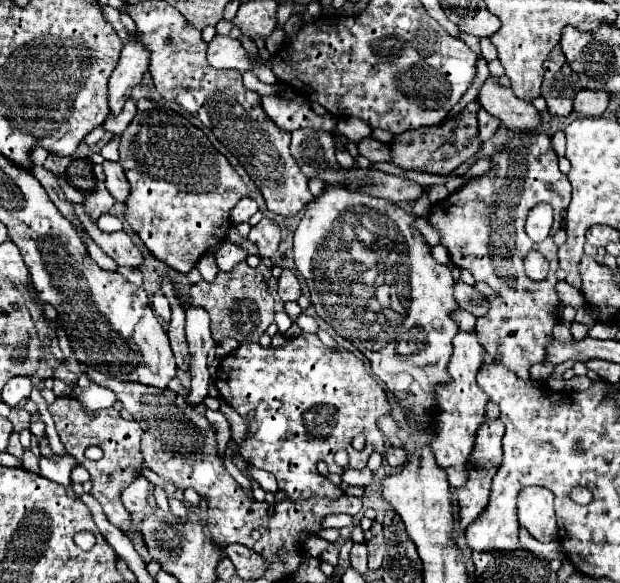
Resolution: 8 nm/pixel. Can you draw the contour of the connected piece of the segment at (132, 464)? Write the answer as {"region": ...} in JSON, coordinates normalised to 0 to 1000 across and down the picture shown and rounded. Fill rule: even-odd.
{"region":[[[115,678],[111,681],[92,681],[79,695],[79,705],[89,719],[92,743],[98,750],[98,760],[105,763],[108,777],[115,784],[121,784],[124,794],[134,798],[147,811],[147,822],[150,822],[147,849],[163,863],[176,894],[185,904],[192,904],[202,918],[208,918],[215,911],[215,894],[211,894],[211,883],[205,880],[205,873],[195,863],[195,846],[227,815],[231,784],[227,784],[224,756],[227,756],[231,736],[218,722],[198,719],[192,712],[192,705],[182,702],[182,698],[160,702],[160,705],[140,705],[140,702],[134,702],[131,688],[124,681],[115,681]],[[144,763],[160,763],[166,770],[163,791],[137,787],[134,777]]]}

